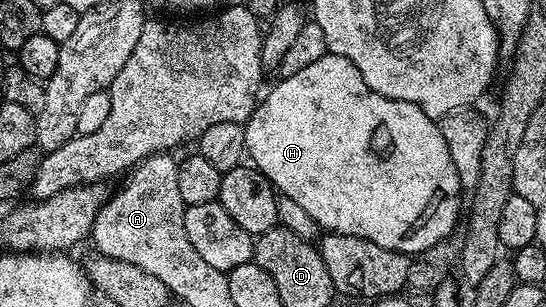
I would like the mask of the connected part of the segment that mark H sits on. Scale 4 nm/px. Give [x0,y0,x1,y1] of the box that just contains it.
[244,54,462,254]

